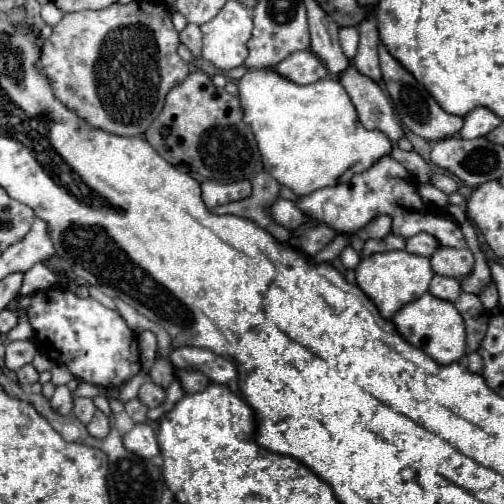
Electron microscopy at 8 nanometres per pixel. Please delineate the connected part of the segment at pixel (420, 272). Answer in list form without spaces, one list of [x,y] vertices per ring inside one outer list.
[[[393,250],[393,252],[373,254],[369,258],[363,258],[355,270],[355,276],[357,276],[357,286],[375,302],[381,316],[389,320],[407,302],[411,302],[427,292],[429,282],[433,278],[433,270],[431,270],[429,258],[409,254],[405,250]]]

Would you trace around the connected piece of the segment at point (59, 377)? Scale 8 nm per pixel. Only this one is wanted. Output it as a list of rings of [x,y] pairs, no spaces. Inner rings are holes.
[[[55,364],[55,366],[51,368],[51,374],[53,374],[51,382],[53,382],[55,386],[61,386],[61,384],[67,384],[69,380],[73,380],[73,374],[71,374],[63,364]]]

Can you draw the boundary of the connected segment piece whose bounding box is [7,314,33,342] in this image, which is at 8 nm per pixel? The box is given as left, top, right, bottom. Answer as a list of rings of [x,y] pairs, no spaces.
[[[21,314],[21,318],[19,318],[19,324],[13,328],[13,330],[9,330],[7,332],[7,340],[31,340],[33,338],[33,328],[29,326],[29,322],[27,322],[27,318]]]

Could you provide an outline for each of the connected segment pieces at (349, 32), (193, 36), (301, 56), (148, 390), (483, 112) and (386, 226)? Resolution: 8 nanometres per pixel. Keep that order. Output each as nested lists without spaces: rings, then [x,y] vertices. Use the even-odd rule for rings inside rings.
[[[345,26],[339,30],[339,42],[349,60],[357,54],[357,44],[359,44],[359,30],[355,26]]]
[[[187,24],[179,38],[193,54],[201,54],[201,30],[197,24]]]
[[[309,50],[291,54],[289,58],[285,58],[283,62],[277,64],[275,72],[289,78],[295,84],[313,84],[327,76],[327,70],[321,64],[321,60],[317,56],[313,56]]]
[[[145,380],[141,390],[139,390],[139,400],[147,406],[147,408],[155,408],[165,400],[165,390],[161,390],[157,384],[153,384],[151,380]]]
[[[475,108],[473,112],[469,112],[465,116],[465,124],[461,128],[461,136],[463,138],[481,138],[485,134],[489,134],[493,128],[497,128],[503,120],[499,116],[495,116],[489,108]]]
[[[377,216],[365,228],[361,228],[357,232],[357,236],[361,240],[371,240],[371,238],[379,240],[379,238],[385,238],[389,232],[391,232],[391,218],[389,216]]]

